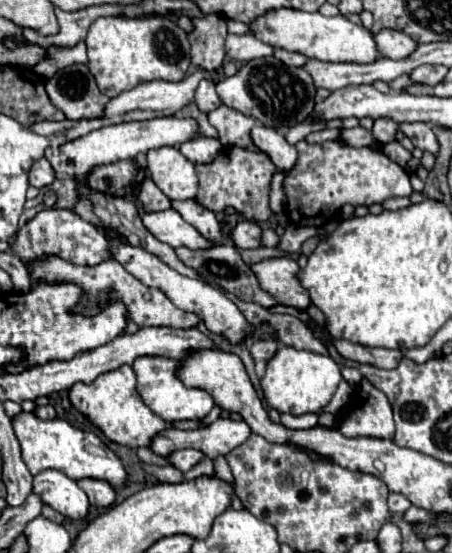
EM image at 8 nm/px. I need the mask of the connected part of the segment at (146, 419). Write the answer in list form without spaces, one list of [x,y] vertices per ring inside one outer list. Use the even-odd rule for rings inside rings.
[[[124,364],[122,368],[116,368],[114,372],[106,372],[102,376],[98,376],[92,384],[74,384],[70,388],[70,402],[74,404],[74,408],[78,412],[82,412],[96,428],[100,428],[100,432],[122,446],[128,448],[140,448],[140,446],[148,446],[152,436],[158,434],[160,430],[166,430],[170,426],[174,428],[182,428],[182,430],[192,430],[192,428],[202,428],[204,424],[200,422],[178,422],[178,424],[168,424],[164,422],[160,416],[156,416],[148,406],[144,406],[144,402],[138,396],[136,390],[136,374],[132,370],[132,366]]]

